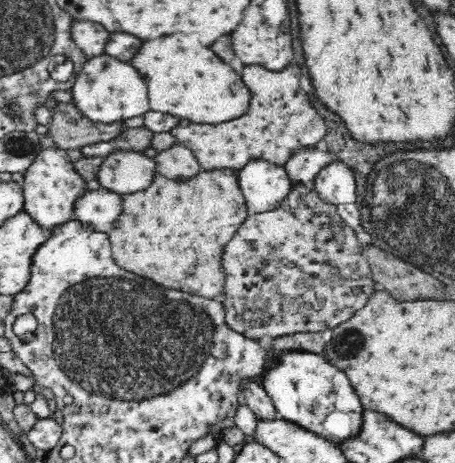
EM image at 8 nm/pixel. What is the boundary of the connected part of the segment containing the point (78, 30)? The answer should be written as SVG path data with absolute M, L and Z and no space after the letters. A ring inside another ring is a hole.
M74 22L72 26L74 41L84 50L88 58L104 55L111 34L93 22Z

